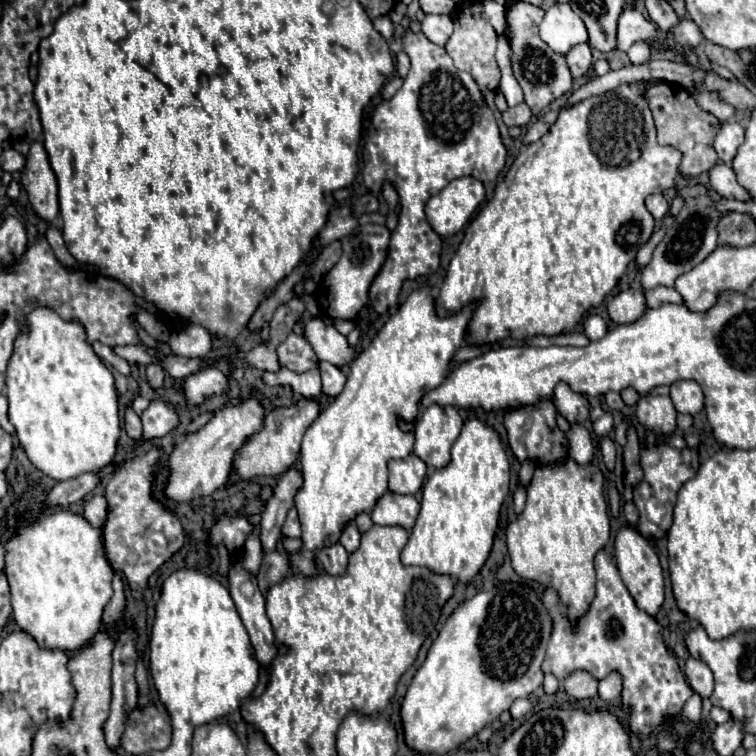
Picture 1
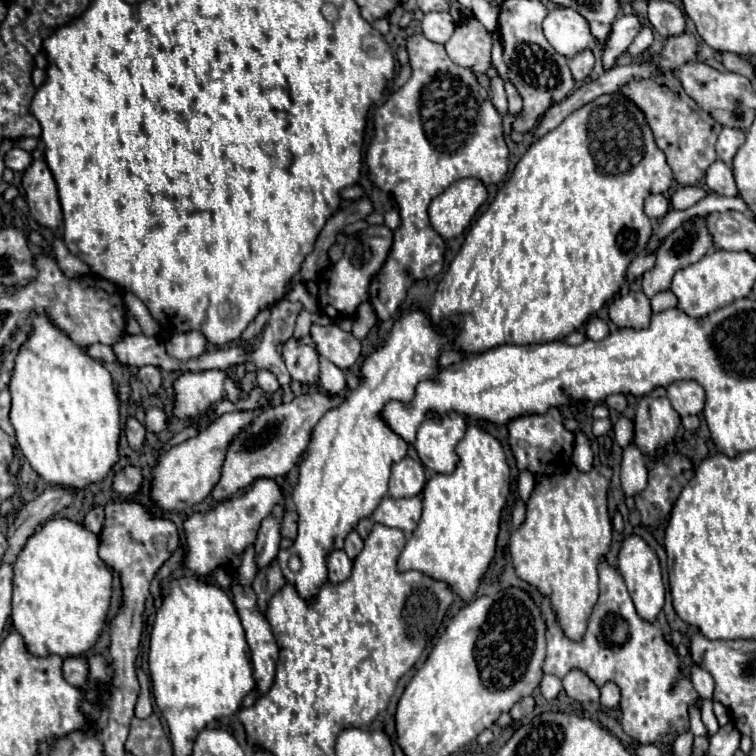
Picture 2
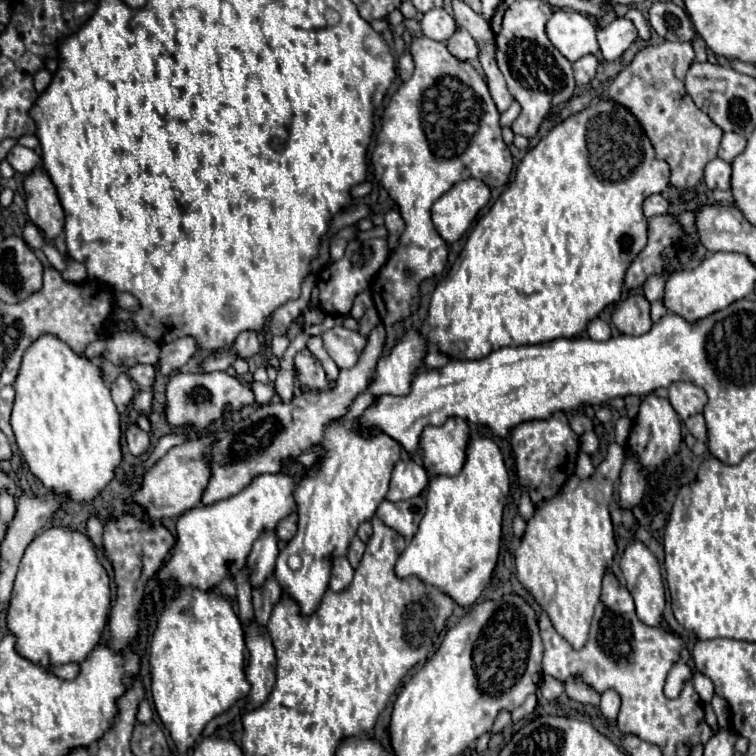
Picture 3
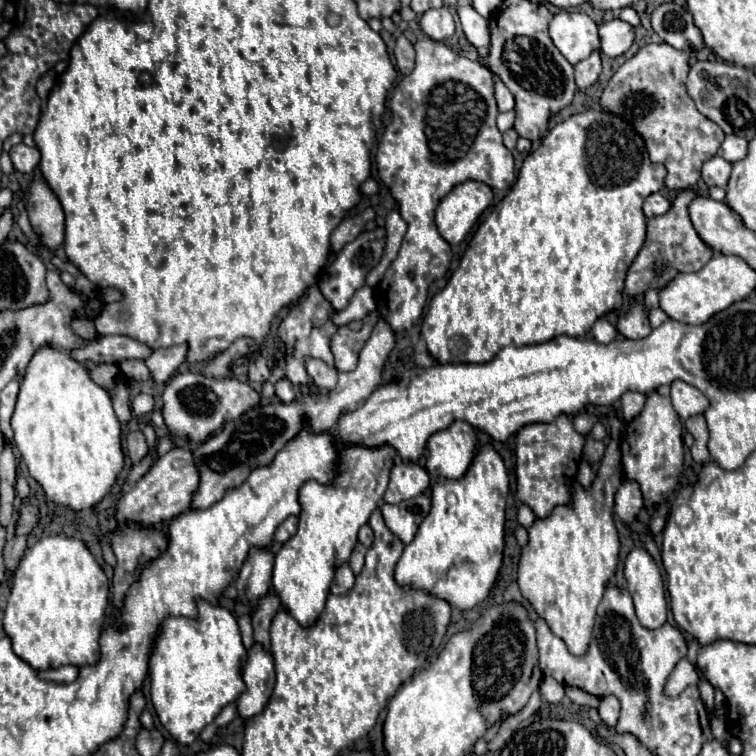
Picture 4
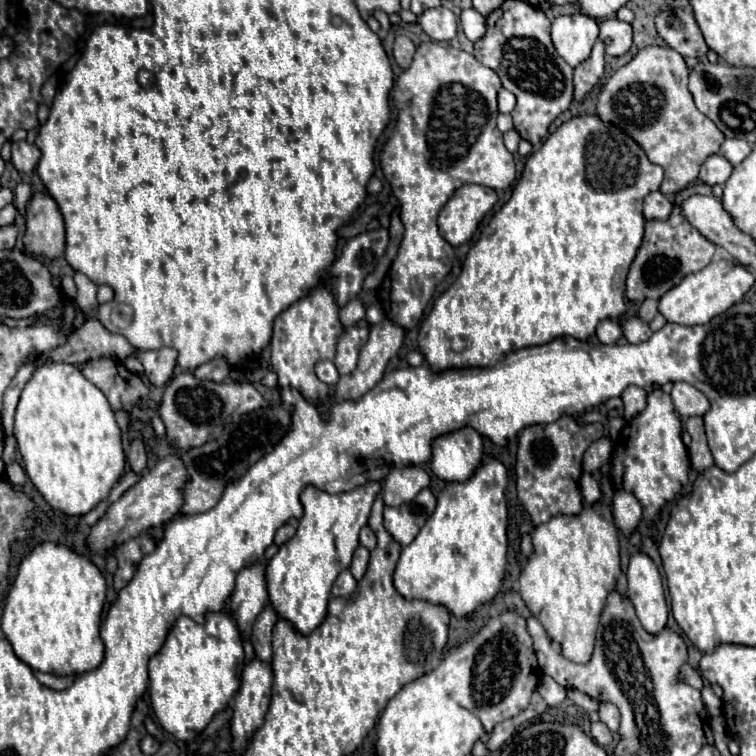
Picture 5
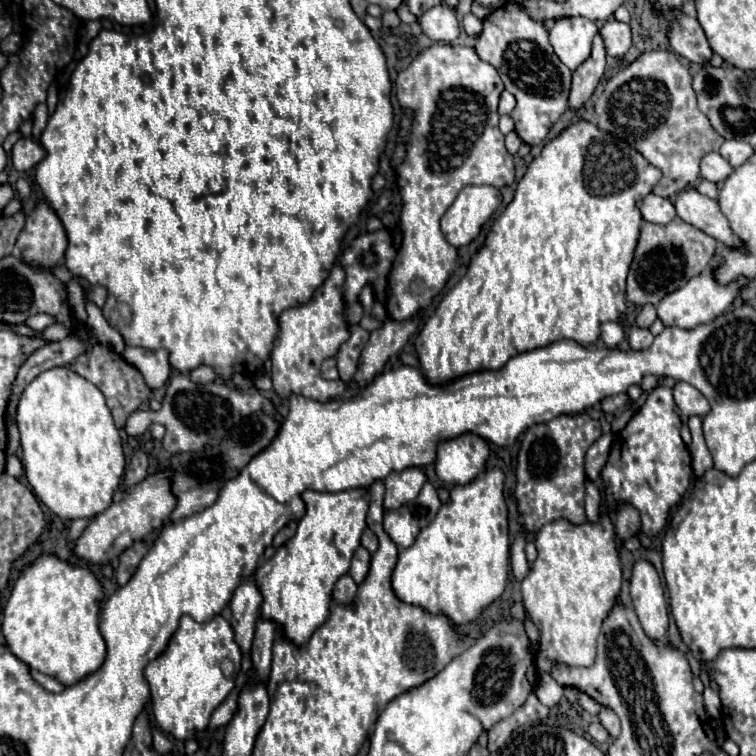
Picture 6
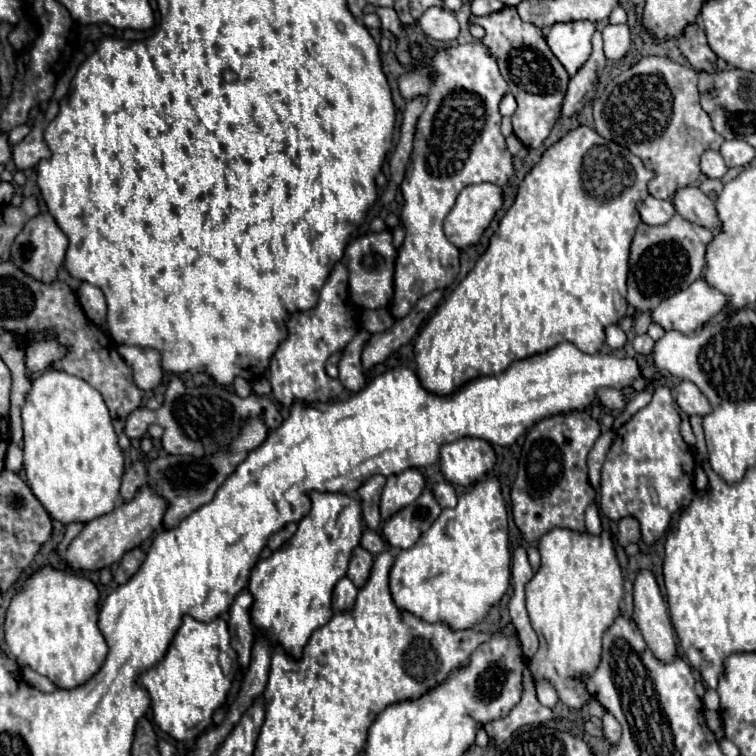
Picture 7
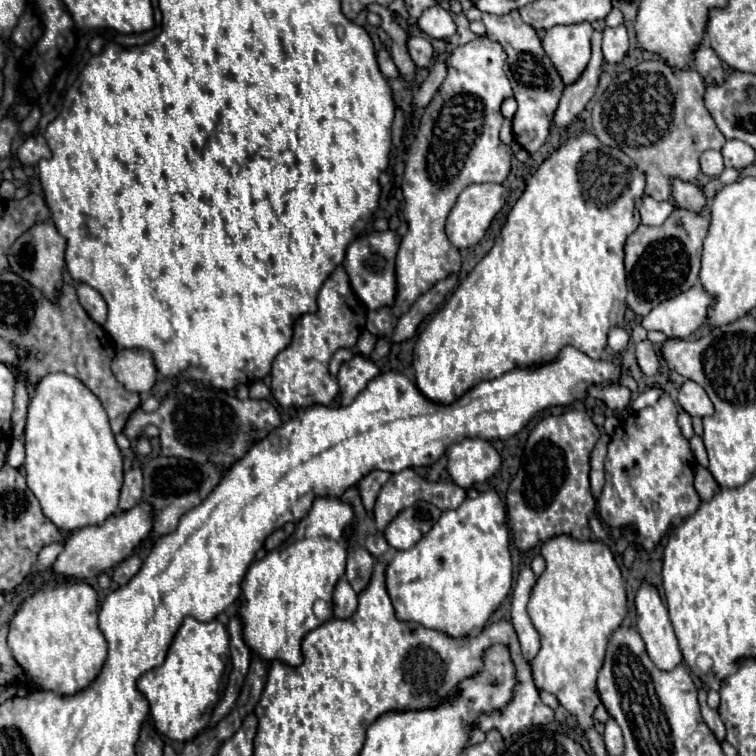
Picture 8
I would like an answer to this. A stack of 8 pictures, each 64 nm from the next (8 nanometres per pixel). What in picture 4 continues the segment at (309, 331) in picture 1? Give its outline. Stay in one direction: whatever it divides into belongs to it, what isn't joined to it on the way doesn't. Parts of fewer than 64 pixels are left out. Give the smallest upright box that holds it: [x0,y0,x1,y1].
[332,320,372,372]

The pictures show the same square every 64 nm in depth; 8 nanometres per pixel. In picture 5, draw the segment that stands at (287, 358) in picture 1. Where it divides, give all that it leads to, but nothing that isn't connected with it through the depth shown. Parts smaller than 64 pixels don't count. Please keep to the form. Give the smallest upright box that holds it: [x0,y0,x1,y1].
[314,360,340,384]

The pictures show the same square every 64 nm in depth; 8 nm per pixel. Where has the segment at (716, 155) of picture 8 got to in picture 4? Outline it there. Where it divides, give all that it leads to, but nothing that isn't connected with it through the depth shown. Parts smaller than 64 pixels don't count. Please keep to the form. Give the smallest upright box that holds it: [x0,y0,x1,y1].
[702,156,732,188]

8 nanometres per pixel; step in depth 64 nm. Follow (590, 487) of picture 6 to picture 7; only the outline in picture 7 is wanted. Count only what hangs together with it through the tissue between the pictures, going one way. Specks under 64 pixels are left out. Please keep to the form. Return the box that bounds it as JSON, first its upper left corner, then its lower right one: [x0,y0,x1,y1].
[585,502,602,535]

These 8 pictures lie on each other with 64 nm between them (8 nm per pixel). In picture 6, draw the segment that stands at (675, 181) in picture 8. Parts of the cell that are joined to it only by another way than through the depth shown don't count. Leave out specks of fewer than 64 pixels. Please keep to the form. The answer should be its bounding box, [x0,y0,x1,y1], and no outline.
[674,188,740,246]

